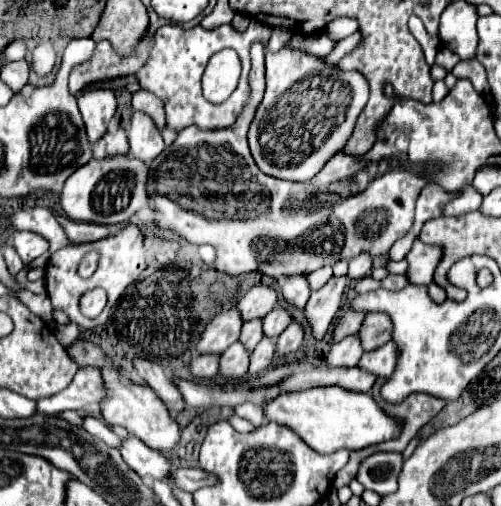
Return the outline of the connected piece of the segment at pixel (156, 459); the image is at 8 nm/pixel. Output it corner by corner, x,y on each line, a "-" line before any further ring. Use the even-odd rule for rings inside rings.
129,436
121,446
123,460
133,468
139,476
151,476
155,480
171,480
171,462
163,452
157,452
145,446
139,438

